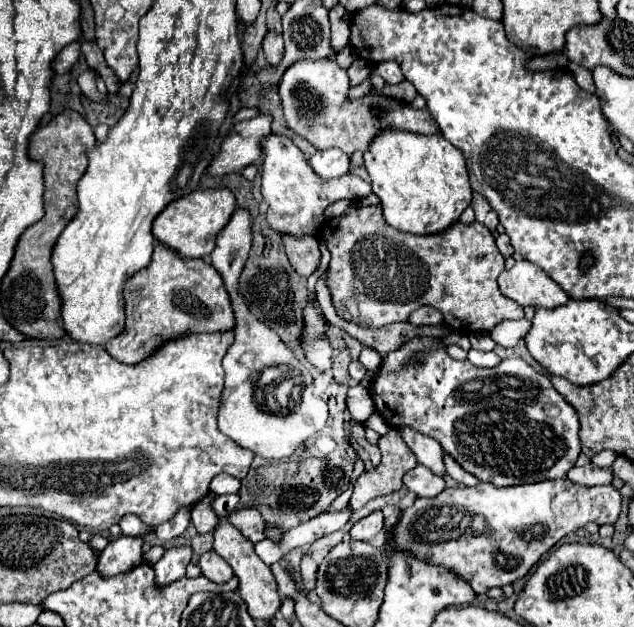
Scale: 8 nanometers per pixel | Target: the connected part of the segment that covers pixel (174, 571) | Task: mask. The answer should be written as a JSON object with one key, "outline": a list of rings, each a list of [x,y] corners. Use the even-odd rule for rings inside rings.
{"outline":[[[179,546],[165,550],[163,558],[153,566],[157,586],[167,586],[185,576],[185,568],[191,562],[191,546]]]}

